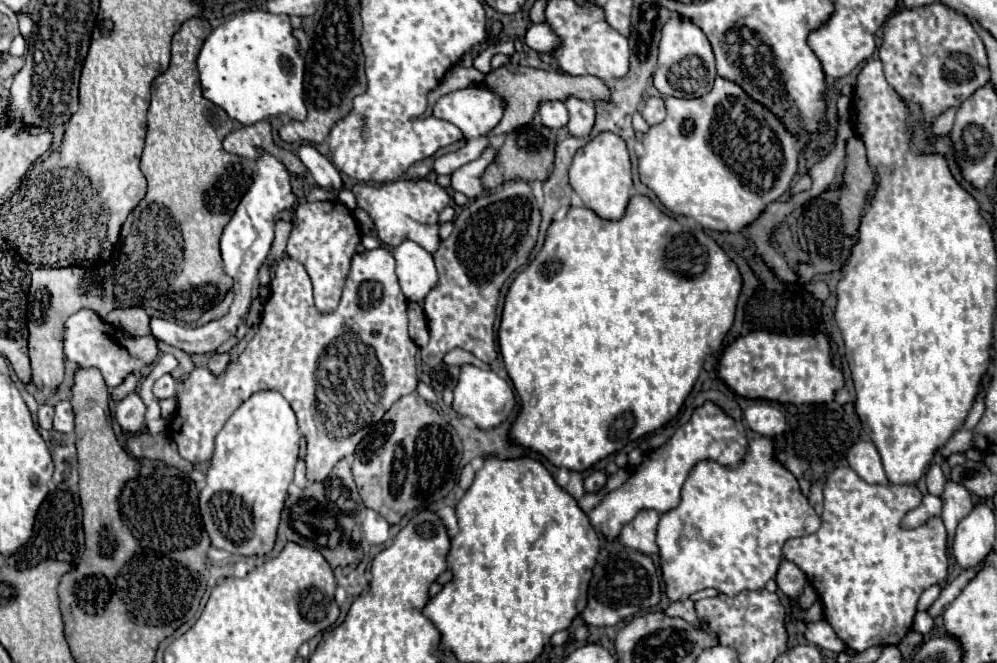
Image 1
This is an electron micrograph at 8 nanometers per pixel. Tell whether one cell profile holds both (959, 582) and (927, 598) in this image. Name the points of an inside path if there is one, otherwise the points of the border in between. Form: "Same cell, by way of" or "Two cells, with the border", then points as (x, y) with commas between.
Two cells, with the border (928, 611), (928, 609), (939, 599), (943, 586)

